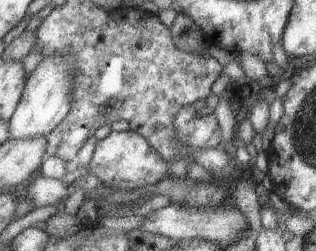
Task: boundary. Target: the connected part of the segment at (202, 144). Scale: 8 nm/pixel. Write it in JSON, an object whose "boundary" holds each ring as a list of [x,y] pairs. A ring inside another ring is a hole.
{"boundary":[[[193,104],[178,108],[172,120],[174,137],[186,147],[196,149],[221,146],[222,136],[215,115],[199,116],[196,111]]]}

